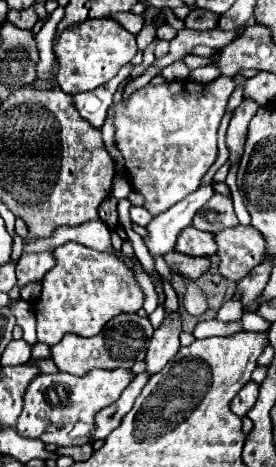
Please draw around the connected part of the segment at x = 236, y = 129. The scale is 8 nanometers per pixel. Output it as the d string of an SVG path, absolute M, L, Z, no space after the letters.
M245 98L241 102L241 106L233 112L233 118L231 118L231 124L229 124L229 130L227 130L227 148L231 152L231 156L229 156L229 162L231 164L243 152L247 126L249 126L249 122L255 116L257 110L259 110L259 104L255 100L251 100L251 98Z

